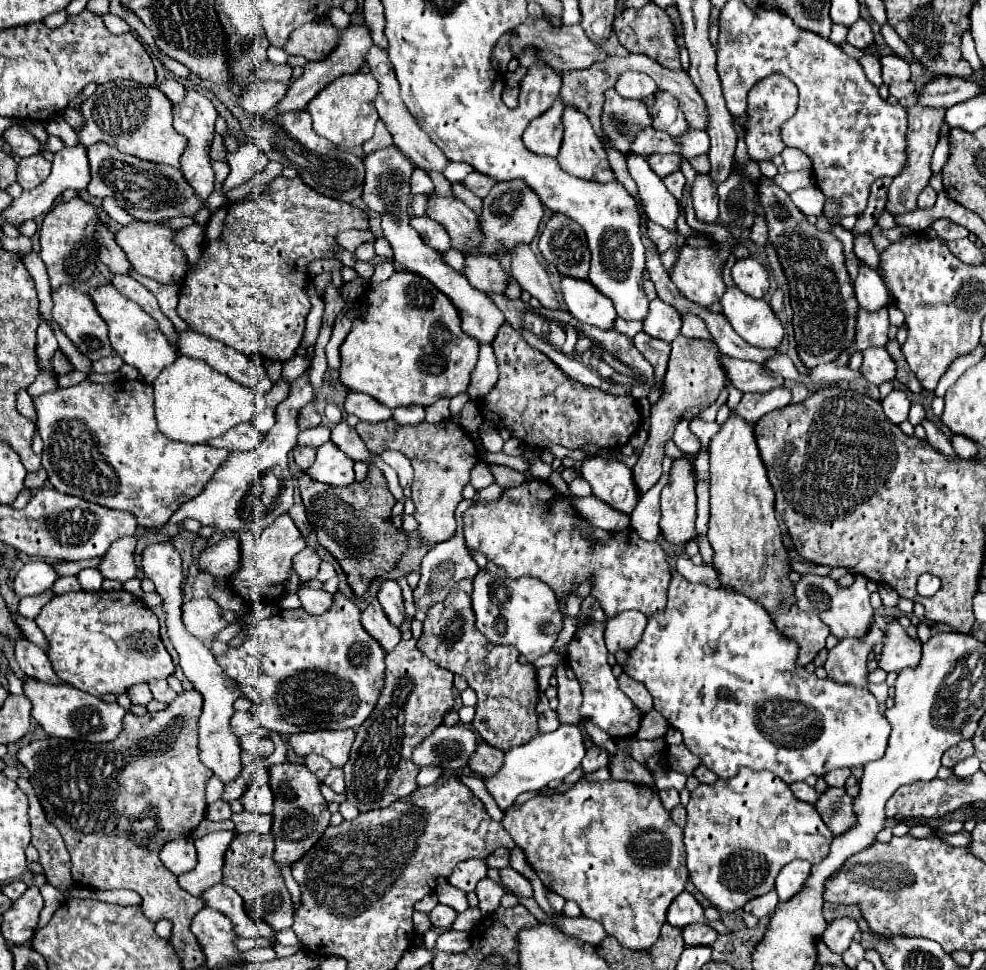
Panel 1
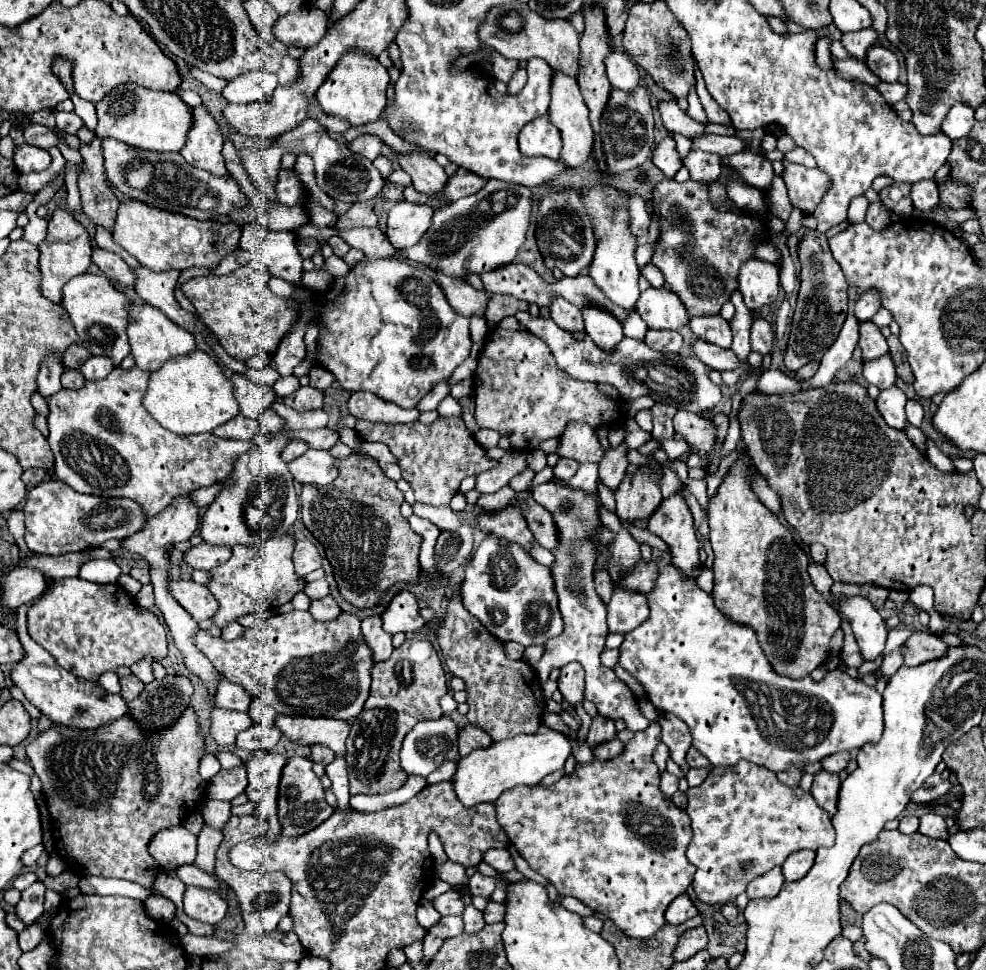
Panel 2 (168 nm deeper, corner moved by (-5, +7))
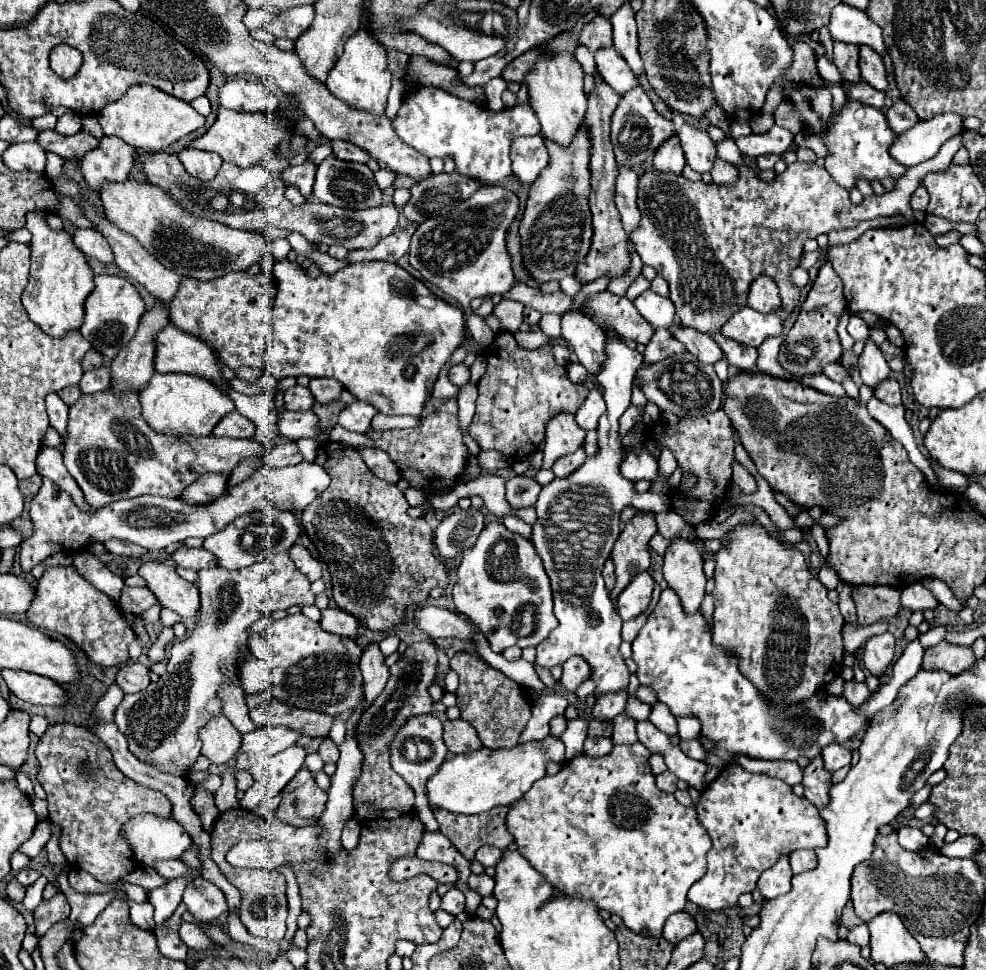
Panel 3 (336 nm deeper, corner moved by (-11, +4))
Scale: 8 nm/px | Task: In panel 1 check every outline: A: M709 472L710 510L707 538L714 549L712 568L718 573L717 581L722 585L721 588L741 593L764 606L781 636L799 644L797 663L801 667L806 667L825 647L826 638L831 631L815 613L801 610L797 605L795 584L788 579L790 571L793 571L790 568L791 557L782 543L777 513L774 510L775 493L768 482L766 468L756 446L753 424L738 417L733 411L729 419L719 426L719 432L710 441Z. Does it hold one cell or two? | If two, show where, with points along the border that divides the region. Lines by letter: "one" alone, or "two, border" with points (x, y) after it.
A: one

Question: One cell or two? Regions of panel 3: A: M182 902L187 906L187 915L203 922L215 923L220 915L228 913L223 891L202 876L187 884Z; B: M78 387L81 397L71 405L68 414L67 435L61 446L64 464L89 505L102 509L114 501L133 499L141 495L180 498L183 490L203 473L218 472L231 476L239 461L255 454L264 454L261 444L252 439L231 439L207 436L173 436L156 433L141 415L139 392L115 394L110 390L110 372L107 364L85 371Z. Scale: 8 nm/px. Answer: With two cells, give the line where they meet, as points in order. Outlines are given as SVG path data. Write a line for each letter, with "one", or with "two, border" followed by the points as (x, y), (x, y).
A: one
B: two, border (109, 389), (107, 388), (93, 394), (81, 394)

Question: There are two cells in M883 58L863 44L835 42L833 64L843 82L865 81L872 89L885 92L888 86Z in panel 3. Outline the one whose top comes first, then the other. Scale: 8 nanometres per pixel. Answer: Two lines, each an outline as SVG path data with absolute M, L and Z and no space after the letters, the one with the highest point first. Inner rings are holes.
M835 42L833 64L839 70L843 82L855 84L862 81L859 69L859 45L857 43Z
M859 45L859 69L862 81L871 85L872 89L885 92L888 86L887 74L883 58L873 49Z

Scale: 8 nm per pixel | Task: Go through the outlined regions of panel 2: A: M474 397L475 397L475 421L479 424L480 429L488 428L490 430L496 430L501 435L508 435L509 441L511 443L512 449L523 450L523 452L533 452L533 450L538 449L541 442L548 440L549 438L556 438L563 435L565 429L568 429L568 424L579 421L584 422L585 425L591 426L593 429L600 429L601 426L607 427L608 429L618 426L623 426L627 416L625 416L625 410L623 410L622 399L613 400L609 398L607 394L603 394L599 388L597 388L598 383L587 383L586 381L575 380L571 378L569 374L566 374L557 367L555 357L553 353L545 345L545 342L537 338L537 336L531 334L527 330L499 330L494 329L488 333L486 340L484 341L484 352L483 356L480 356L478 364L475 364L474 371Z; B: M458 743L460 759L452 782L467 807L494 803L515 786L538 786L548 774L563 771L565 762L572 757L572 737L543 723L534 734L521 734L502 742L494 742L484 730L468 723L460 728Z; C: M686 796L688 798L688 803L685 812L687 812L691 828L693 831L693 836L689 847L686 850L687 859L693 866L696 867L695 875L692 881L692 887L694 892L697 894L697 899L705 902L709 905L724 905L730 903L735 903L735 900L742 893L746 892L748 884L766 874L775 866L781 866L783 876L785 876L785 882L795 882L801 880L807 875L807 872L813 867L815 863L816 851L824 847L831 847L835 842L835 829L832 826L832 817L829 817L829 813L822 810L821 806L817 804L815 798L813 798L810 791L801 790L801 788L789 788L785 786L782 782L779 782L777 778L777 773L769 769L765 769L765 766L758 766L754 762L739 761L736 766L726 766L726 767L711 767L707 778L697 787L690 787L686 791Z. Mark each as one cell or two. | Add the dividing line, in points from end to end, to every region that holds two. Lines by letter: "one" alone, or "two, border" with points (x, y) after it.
A: one
B: two, border (494, 743), (475, 749), (460, 758)
C: two, border (815, 851), (808, 848), (794, 851), (781, 865)

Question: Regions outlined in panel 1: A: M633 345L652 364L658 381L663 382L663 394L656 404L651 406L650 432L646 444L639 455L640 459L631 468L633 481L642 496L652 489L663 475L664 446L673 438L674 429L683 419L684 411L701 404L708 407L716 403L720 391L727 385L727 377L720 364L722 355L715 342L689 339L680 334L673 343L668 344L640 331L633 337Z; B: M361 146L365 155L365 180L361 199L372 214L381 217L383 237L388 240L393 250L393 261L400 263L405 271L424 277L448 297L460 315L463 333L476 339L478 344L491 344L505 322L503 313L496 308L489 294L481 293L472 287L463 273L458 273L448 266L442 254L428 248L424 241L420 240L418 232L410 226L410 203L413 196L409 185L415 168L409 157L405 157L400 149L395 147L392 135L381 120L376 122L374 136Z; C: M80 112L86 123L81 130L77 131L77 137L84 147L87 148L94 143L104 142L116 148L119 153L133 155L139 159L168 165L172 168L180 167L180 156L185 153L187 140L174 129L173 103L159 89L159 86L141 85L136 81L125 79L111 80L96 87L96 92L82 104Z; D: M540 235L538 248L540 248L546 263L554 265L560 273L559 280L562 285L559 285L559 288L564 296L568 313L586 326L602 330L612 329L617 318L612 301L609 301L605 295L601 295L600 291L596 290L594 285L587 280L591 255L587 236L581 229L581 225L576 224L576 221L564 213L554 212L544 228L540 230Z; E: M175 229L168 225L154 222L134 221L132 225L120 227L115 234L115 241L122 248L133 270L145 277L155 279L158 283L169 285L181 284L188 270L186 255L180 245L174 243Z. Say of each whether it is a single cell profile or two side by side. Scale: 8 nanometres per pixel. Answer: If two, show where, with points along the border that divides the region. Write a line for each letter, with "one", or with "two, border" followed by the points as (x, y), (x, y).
A: two, border (671, 344), (667, 362), (662, 380)
B: two, border (392, 145), (374, 150), (365, 156)
C: one
D: two, border (559, 277), (562, 275), (586, 280)
E: one

